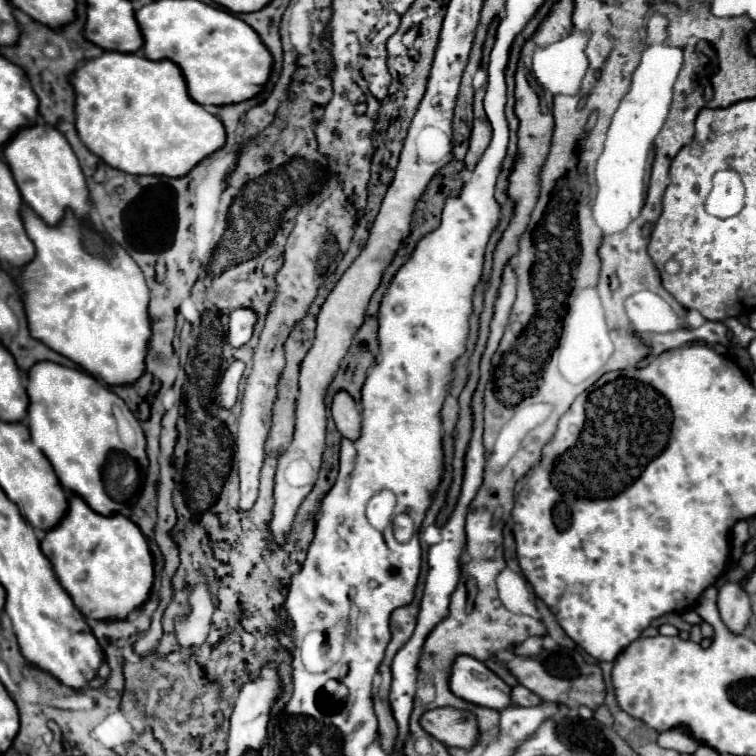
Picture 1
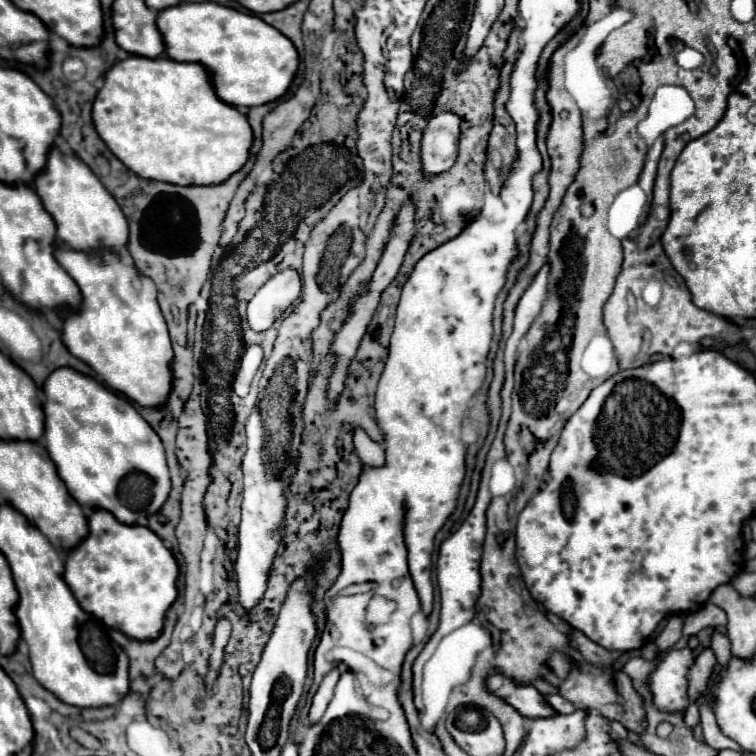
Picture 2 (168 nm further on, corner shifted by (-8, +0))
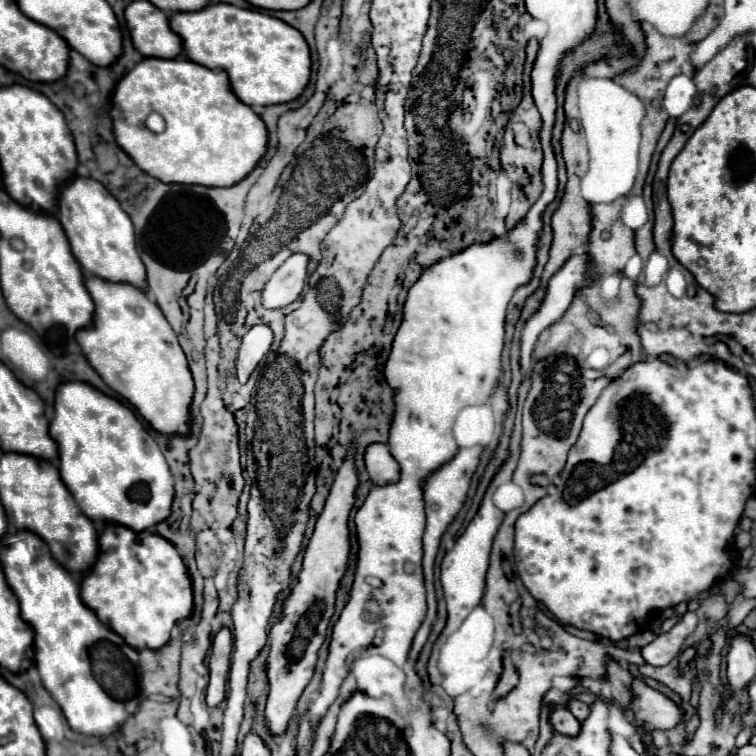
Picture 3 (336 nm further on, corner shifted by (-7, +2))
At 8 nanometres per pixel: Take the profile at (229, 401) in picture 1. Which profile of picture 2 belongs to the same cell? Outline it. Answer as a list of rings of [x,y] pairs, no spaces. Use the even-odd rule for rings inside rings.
[[[250,344],[246,348],[246,352],[242,354],[240,368],[238,368],[238,374],[236,374],[236,380],[234,380],[234,392],[238,396],[248,394],[250,382],[252,382],[256,370],[258,370],[258,366],[262,364],[262,356],[264,356],[264,350],[262,350],[260,344]]]

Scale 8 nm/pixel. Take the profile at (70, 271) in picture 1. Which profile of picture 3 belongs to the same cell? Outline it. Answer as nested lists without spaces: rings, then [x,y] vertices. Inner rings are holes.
[[[85,276],[85,288],[95,302],[95,312],[91,326],[77,330],[75,338],[89,364],[105,384],[121,398],[129,400],[157,432],[187,434],[193,378],[177,334],[165,320],[161,308],[149,300],[145,290],[127,282]]]

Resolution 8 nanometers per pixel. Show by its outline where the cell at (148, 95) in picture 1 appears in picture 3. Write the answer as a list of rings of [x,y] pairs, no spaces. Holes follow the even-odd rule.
[[[143,58],[117,82],[111,104],[111,122],[117,144],[143,172],[167,184],[233,186],[255,168],[267,148],[267,128],[263,120],[231,92],[227,72],[209,70],[187,58]],[[151,112],[163,116],[165,132],[155,134],[145,126]]]

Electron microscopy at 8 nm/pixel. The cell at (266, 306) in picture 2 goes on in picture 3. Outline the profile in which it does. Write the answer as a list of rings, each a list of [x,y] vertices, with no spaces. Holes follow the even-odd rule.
[[[293,254],[275,270],[275,274],[269,278],[269,282],[261,292],[263,308],[267,310],[285,308],[299,298],[305,286],[307,262],[309,258],[305,254]]]

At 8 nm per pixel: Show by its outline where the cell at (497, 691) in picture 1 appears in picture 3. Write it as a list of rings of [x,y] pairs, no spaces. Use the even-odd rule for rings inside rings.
[[[557,704],[549,706],[549,722],[565,736],[575,736],[579,732],[579,720],[567,708],[557,708]]]

